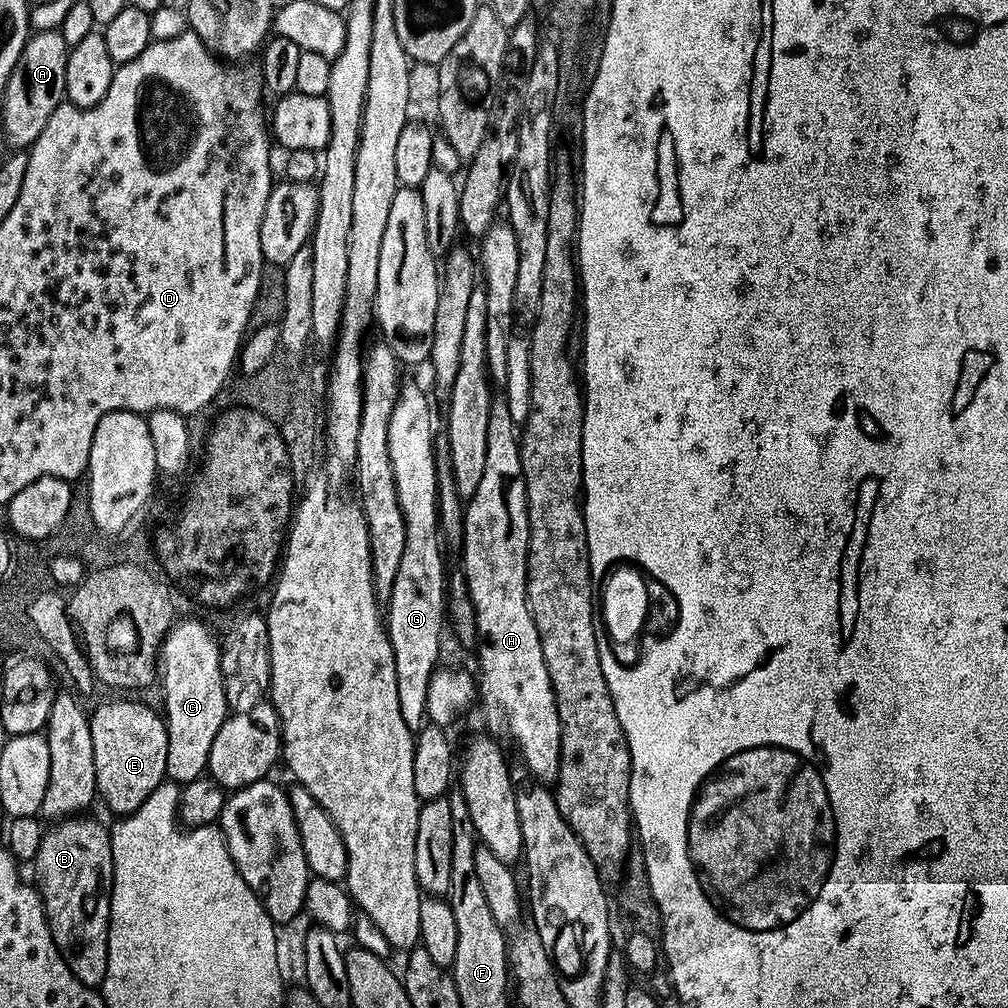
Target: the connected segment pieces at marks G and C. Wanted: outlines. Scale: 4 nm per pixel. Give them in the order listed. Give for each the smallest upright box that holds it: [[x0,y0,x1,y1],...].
[[386,387,446,730],[162,620,230,784]]

